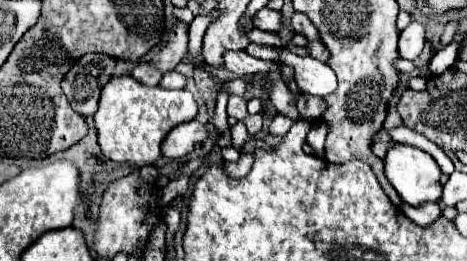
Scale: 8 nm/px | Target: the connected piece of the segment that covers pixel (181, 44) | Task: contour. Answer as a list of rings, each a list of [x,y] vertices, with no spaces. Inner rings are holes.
[[[176,23],[174,29],[174,41],[170,41],[166,47],[162,47],[156,57],[150,61],[152,67],[156,67],[160,73],[174,71],[174,67],[184,59],[188,51],[188,25],[186,23]]]

